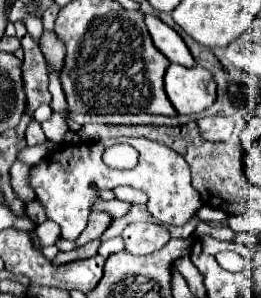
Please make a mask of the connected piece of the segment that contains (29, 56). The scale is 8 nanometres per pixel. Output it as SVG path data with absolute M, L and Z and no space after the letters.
M16 23L16 37L22 43L24 49L24 65L22 65L22 77L24 77L24 89L30 97L30 105L26 107L26 115L32 117L38 105L52 103L52 95L48 91L48 71L44 55L38 47L38 43L28 35L24 23Z

